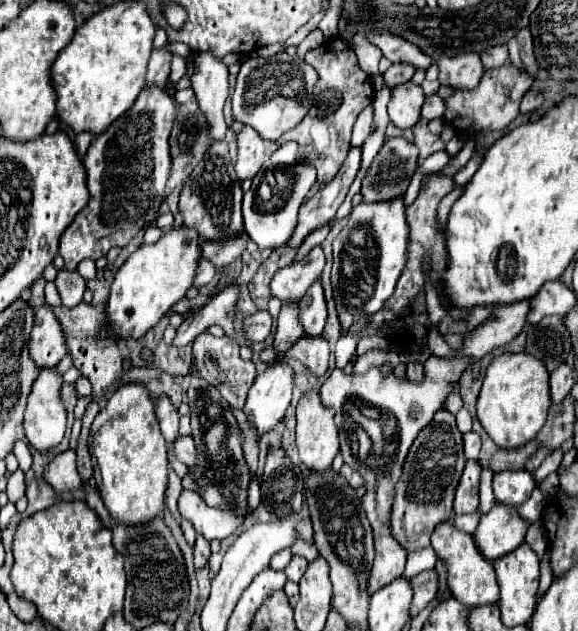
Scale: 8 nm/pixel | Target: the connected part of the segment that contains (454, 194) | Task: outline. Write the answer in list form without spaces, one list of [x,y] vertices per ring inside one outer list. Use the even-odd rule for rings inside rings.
[[[464,185],[454,188],[448,195],[446,195],[438,206],[438,226],[444,228],[448,219],[448,214],[454,202],[462,195]]]

